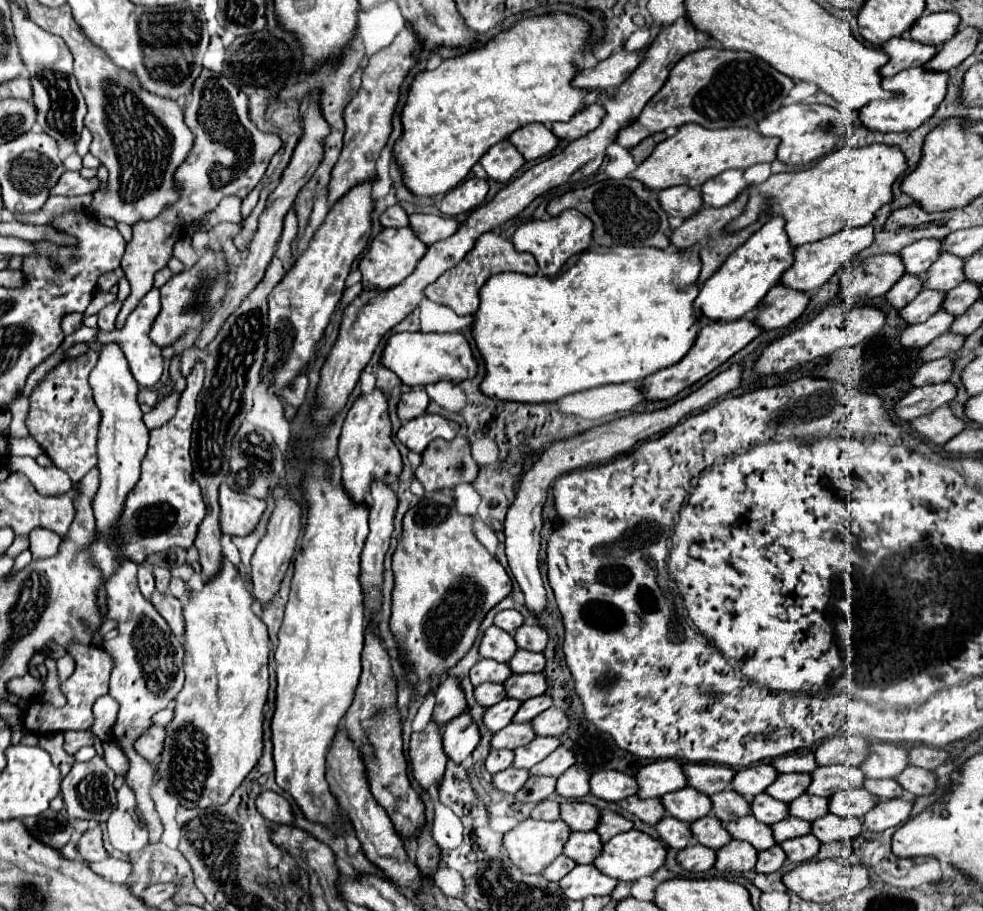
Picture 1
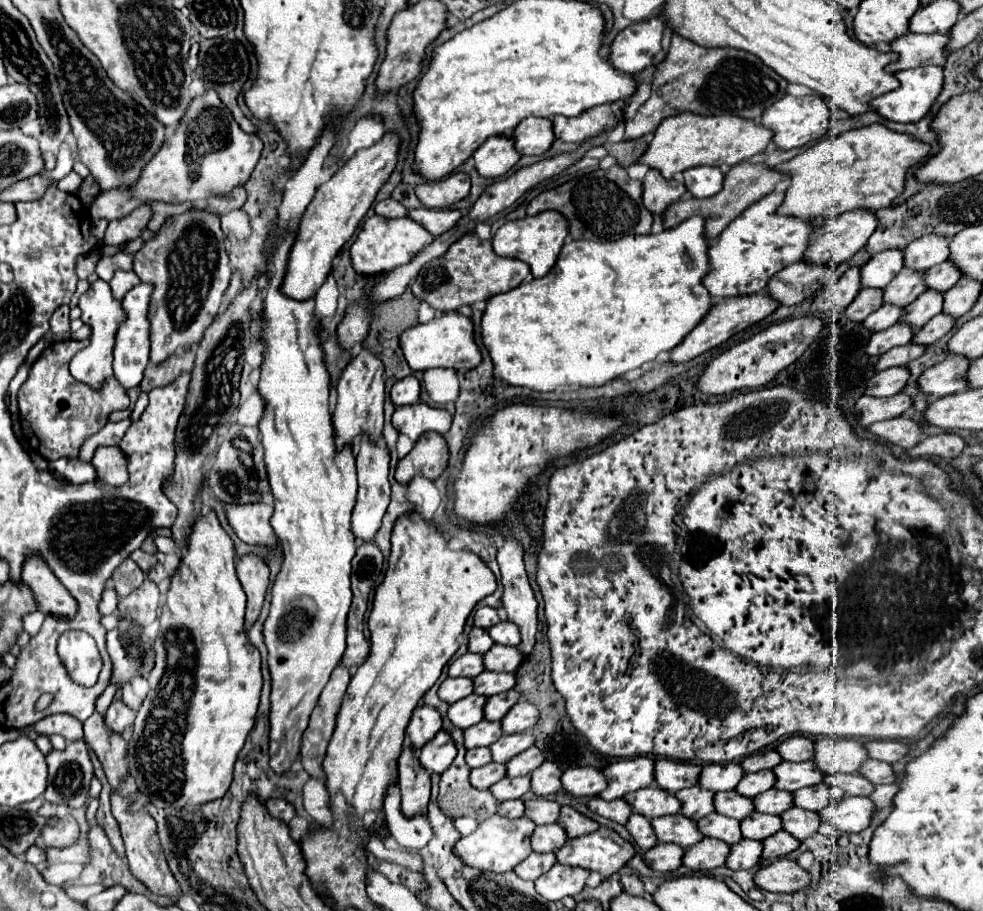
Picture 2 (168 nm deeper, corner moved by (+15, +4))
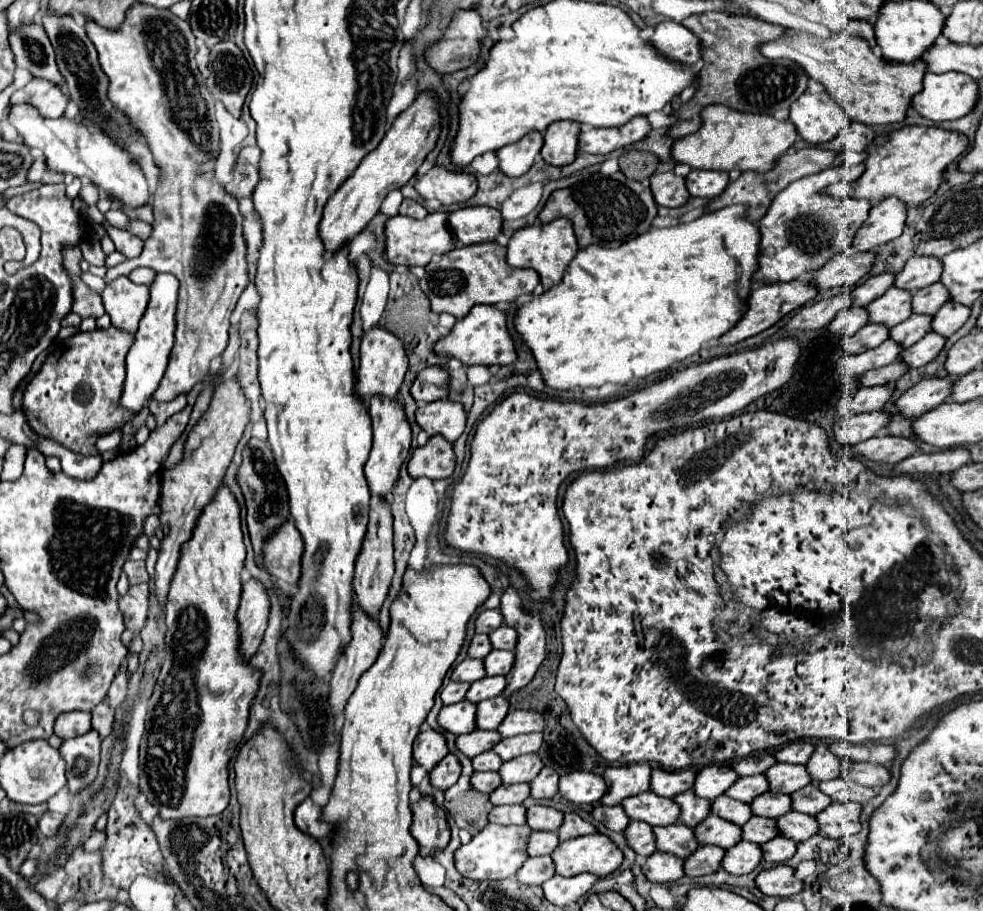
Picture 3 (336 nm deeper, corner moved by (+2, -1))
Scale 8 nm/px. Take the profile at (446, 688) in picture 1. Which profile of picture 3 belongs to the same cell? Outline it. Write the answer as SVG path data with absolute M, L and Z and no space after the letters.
M429 729L417 735L415 747L413 747L413 759L427 771L431 771L447 753L449 749L447 749L445 737L439 731Z

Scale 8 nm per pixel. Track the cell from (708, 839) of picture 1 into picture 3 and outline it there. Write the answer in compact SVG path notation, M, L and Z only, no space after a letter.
M681 821L673 823L673 825L665 825L665 827L653 827L653 835L655 835L655 845L659 851L687 859L699 845L693 837L693 829L689 829L687 825L681 825Z

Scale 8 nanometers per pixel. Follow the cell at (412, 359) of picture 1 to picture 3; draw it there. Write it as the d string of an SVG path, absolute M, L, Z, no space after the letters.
M475 305L467 317L459 319L453 331L435 345L435 353L457 357L465 365L509 365L517 359L517 349L507 327L507 313L495 305Z

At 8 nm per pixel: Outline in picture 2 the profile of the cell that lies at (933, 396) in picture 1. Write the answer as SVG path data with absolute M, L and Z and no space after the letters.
M898 392L896 396L888 396L888 398L862 396L856 402L856 412L860 414L860 424L870 426L880 420L890 420L890 418L902 416L912 406L914 406L914 400L908 394Z

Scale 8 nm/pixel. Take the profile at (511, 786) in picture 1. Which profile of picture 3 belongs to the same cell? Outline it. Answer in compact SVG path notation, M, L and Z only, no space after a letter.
M473 773L471 777L471 787L481 791L481 793L491 793L493 789L497 789L501 785L501 777L499 773Z

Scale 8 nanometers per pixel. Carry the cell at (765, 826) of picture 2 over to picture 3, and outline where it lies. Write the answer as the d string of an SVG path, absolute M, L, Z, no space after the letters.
M751 817L751 821L741 825L741 831L743 831L741 833L743 841L751 841L757 845L763 845L763 843L767 843L779 835L775 821L765 819L765 817Z

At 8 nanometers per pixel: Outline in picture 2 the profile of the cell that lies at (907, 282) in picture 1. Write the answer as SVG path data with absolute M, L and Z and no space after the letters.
M862 288L858 292L858 296L854 298L854 302L848 306L846 316L854 322L866 320L866 316L876 312L876 308L880 308L884 304L884 300L880 300L880 290L882 288Z

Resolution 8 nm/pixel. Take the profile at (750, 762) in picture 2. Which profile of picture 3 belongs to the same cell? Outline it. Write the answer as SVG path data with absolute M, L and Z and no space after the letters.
M757 753L757 755L745 757L741 761L733 761L731 767L733 767L733 771L737 771L743 777L743 775L765 773L773 763L775 763L775 757L771 753Z

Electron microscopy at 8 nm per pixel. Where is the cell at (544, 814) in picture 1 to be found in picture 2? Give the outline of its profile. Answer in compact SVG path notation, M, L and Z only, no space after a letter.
M506 800L506 802L502 802L498 814L506 816L506 818L522 818L524 816L524 800Z

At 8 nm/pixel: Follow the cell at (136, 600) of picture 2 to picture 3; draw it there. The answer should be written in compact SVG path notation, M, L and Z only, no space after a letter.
M147 583L131 585L129 591L119 597L119 611L125 617L125 627L133 631L141 631L147 619L149 609L149 587Z

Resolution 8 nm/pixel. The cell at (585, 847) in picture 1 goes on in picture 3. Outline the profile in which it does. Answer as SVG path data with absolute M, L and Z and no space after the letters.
M531 831L529 841L527 841L527 855L529 857L539 857L539 855L549 855L557 847L559 839L557 833L547 833L547 831Z

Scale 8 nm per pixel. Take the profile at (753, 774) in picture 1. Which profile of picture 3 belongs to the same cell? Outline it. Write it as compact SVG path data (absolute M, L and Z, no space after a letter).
M727 763L707 765L697 773L693 791L697 793L697 797L713 801L719 795L723 795L737 779L739 779L739 775Z

